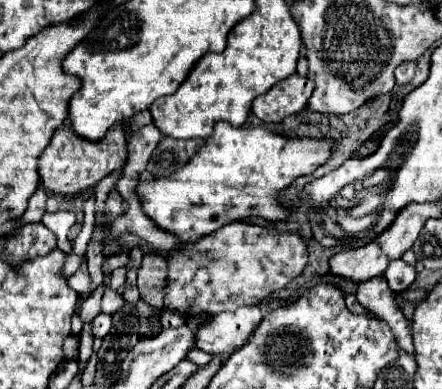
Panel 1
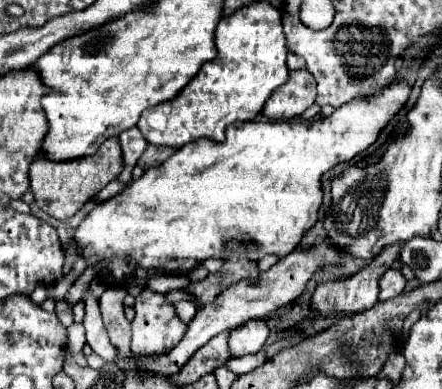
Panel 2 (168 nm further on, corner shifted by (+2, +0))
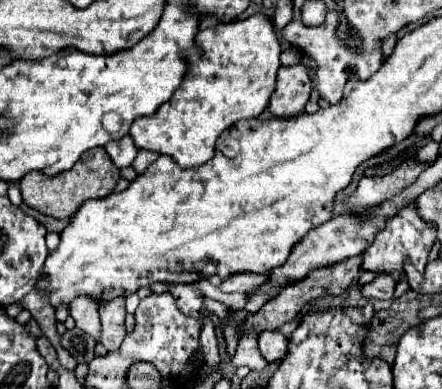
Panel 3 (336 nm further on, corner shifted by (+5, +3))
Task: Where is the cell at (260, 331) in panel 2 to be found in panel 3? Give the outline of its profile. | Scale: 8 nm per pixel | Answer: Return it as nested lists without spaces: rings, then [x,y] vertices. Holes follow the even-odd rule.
[[[268,330],[260,332],[260,336],[258,336],[258,350],[268,362],[280,360],[288,352],[288,338],[282,332],[278,332],[278,330],[274,330],[274,332],[268,332]]]

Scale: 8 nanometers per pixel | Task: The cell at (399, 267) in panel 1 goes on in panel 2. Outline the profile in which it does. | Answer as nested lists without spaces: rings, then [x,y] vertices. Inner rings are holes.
[[[389,269],[379,281],[379,301],[389,301],[389,299],[395,299],[397,295],[401,295],[405,283],[407,281],[399,269]]]

